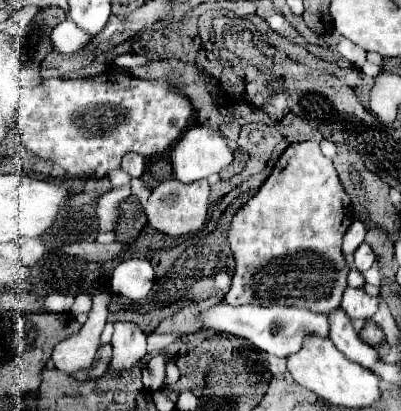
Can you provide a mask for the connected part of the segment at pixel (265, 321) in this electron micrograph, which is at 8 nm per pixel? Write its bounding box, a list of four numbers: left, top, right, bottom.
[198,302,328,358]

